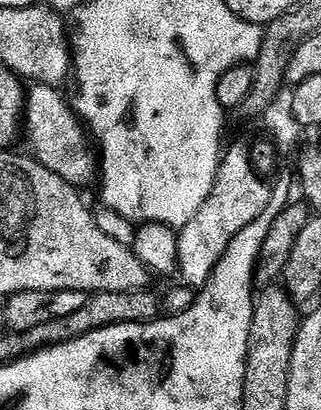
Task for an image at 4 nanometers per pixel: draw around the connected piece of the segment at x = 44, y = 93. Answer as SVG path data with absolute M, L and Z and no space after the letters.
M33 83L28 89L22 110L22 134L24 130L27 153L43 167L61 176L62 180L74 187L83 187L82 184L88 183L94 174L94 164L84 150L86 132L83 125L55 87Z

